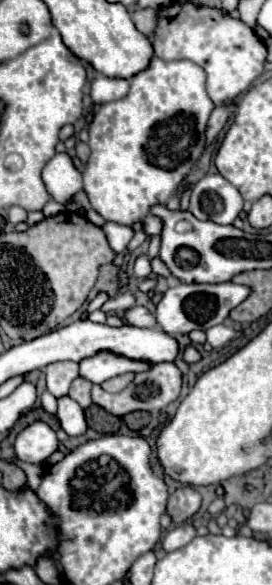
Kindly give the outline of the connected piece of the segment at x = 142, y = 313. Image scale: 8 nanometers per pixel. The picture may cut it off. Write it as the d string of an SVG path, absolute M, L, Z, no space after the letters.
M132 306L124 312L124 322L138 328L156 328L154 316L144 306Z

